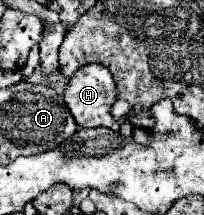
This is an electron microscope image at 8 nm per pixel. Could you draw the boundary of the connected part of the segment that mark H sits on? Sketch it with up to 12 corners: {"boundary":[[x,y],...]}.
{"boundary":[[101,64],[77,70],[65,104],[81,128],[119,132],[117,90]]}

